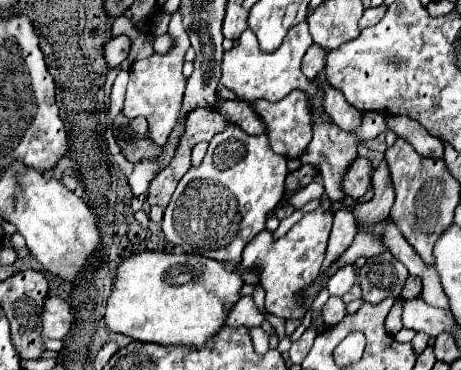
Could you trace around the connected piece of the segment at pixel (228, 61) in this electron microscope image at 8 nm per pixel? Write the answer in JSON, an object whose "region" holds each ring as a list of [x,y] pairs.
{"region":[[[306,22],[296,24],[296,28],[290,28],[282,46],[276,52],[270,52],[270,54],[262,52],[254,32],[246,30],[240,36],[238,44],[230,52],[224,52],[220,82],[228,90],[232,90],[238,100],[246,100],[246,102],[256,102],[260,98],[277,102],[282,100],[284,96],[288,96],[292,90],[308,90],[308,94],[314,94],[316,84],[308,82],[308,78],[300,70],[302,56],[306,54],[306,50],[310,46],[312,46],[312,36],[308,34],[308,24]]]}

